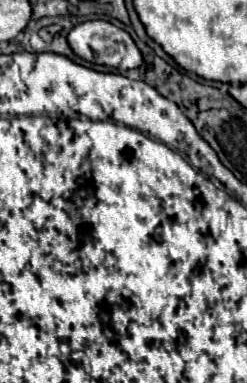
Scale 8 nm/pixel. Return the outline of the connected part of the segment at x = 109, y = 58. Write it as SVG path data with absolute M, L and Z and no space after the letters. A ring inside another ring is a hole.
M84 21L72 27L68 33L68 45L78 57L96 65L120 71L142 65L142 53L132 37L108 21Z

